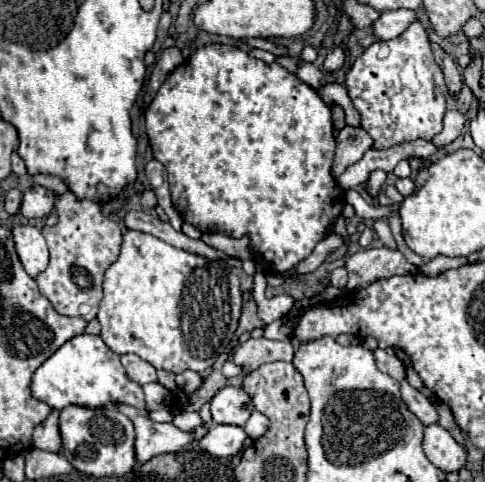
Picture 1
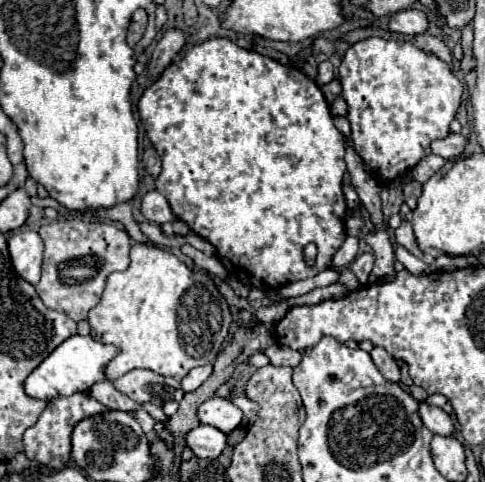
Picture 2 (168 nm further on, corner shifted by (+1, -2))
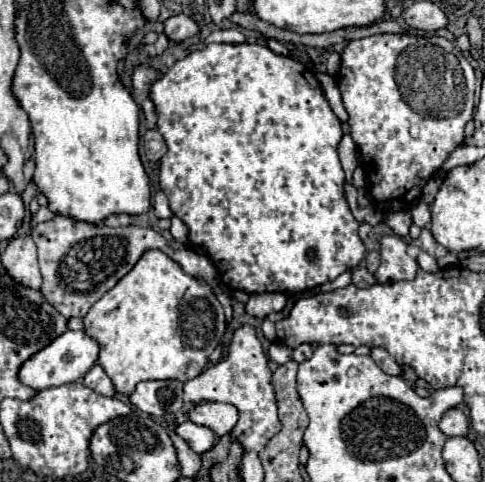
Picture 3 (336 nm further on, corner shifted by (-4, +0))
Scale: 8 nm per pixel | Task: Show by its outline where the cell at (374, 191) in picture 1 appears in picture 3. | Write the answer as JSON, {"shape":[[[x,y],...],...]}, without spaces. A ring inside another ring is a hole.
{"shape":[[[388,235],[380,241],[382,263],[374,273],[378,283],[390,283],[390,281],[416,277],[418,263],[406,253],[406,249],[408,249],[408,243],[398,235]]]}

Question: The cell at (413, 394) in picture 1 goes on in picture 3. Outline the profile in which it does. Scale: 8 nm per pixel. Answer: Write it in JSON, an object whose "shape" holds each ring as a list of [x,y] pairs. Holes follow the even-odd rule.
{"shape":[[[448,409],[440,421],[440,431],[446,435],[446,437],[454,437],[454,435],[460,435],[460,437],[466,437],[468,435],[468,419],[466,415],[460,411],[460,409]]]}

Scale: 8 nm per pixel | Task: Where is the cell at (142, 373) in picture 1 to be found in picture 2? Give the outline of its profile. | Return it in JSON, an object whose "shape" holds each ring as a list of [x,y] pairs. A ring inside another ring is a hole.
{"shape":[[[133,369],[125,373],[123,377],[113,381],[113,387],[137,403],[145,403],[145,401],[165,403],[171,399],[175,401],[183,399],[183,389],[179,381],[175,381],[173,377],[157,375],[153,371],[145,371],[145,369]]]}

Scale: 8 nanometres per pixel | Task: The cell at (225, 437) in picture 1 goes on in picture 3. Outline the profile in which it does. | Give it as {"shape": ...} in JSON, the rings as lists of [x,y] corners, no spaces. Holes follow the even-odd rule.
{"shape":[[[182,421],[180,425],[176,425],[176,433],[178,437],[182,437],[188,447],[196,453],[204,453],[204,451],[210,451],[216,443],[216,435],[208,429],[208,427],[202,427],[202,425],[196,425],[192,421]]]}

